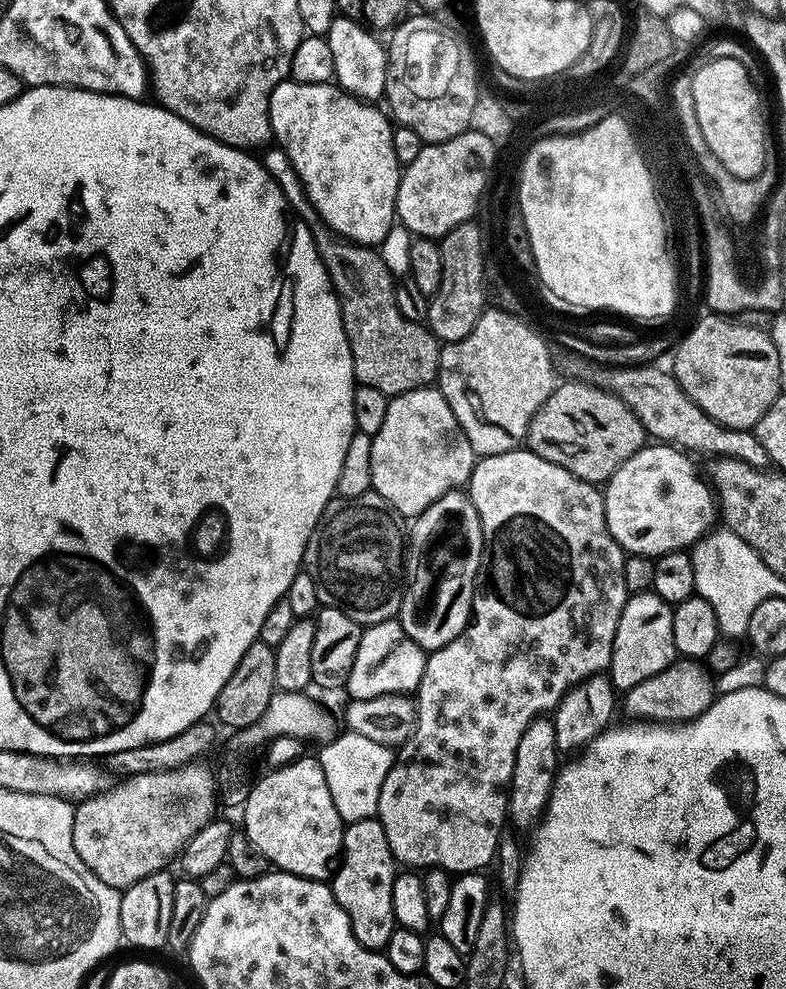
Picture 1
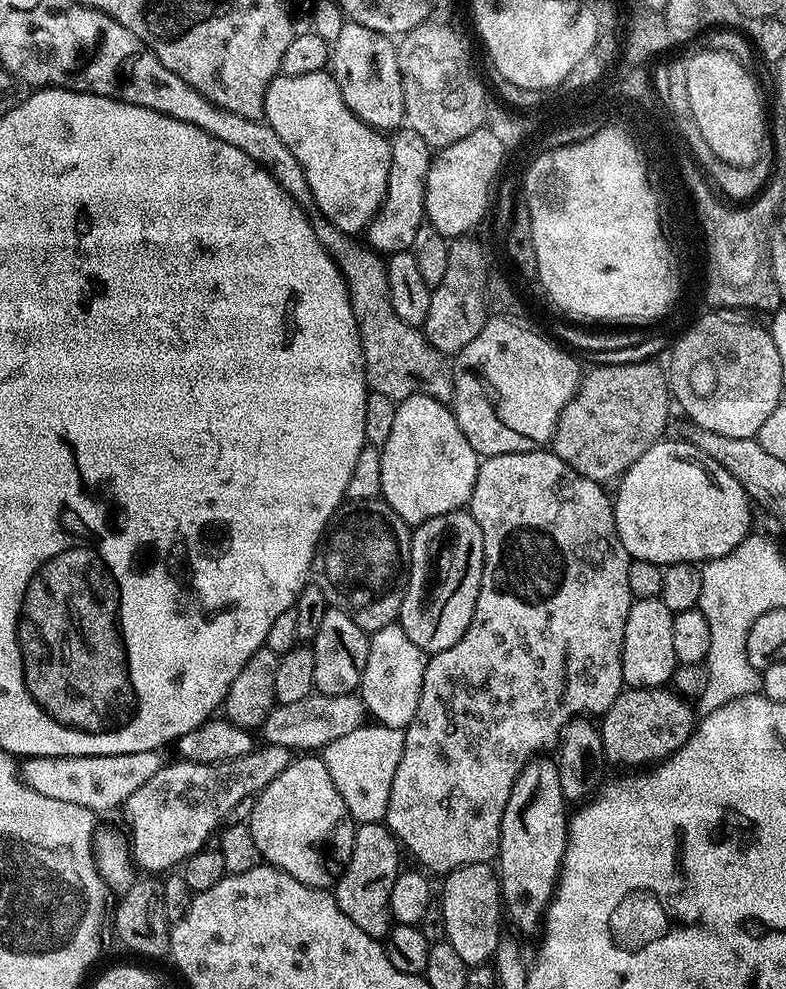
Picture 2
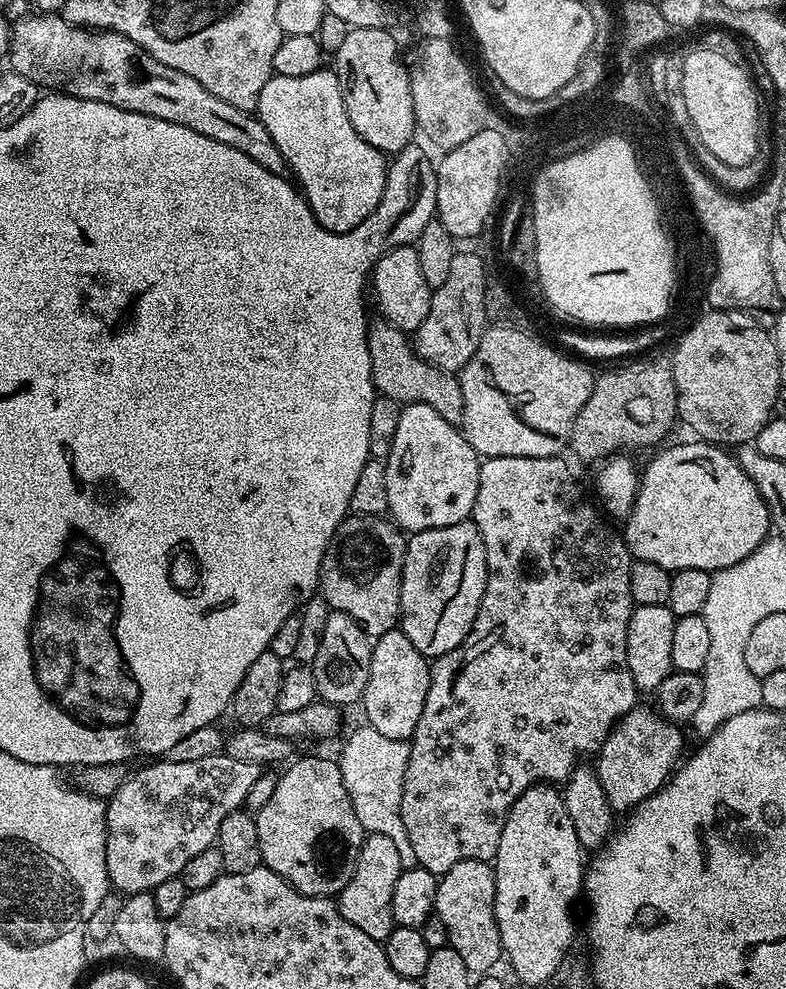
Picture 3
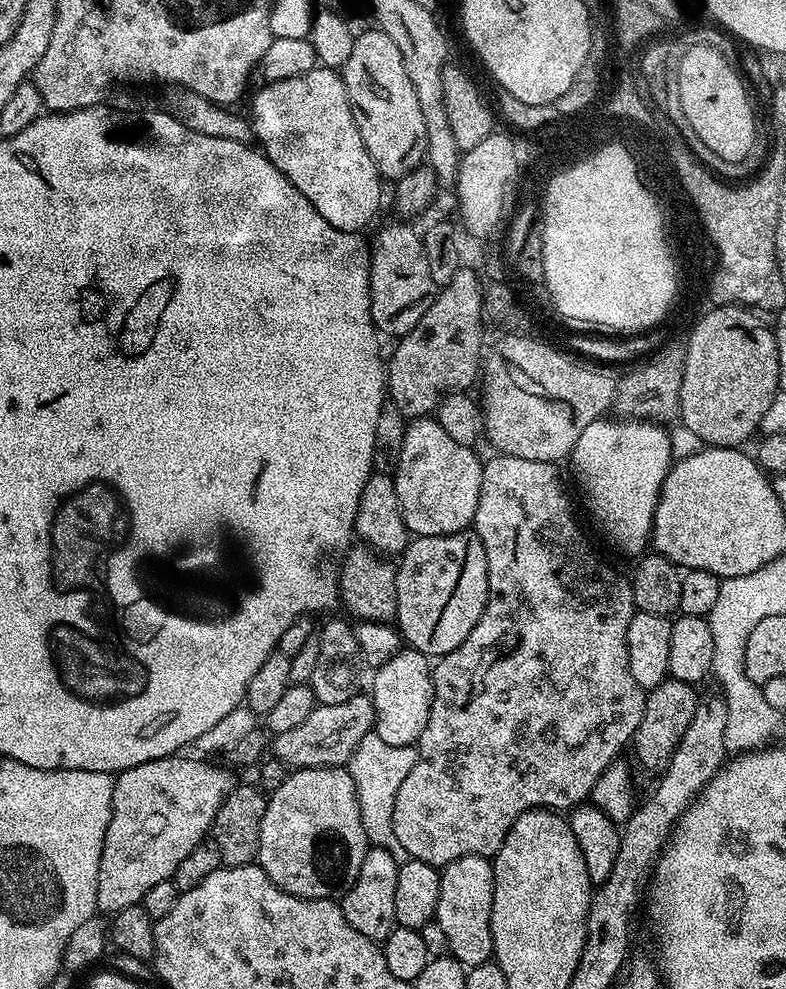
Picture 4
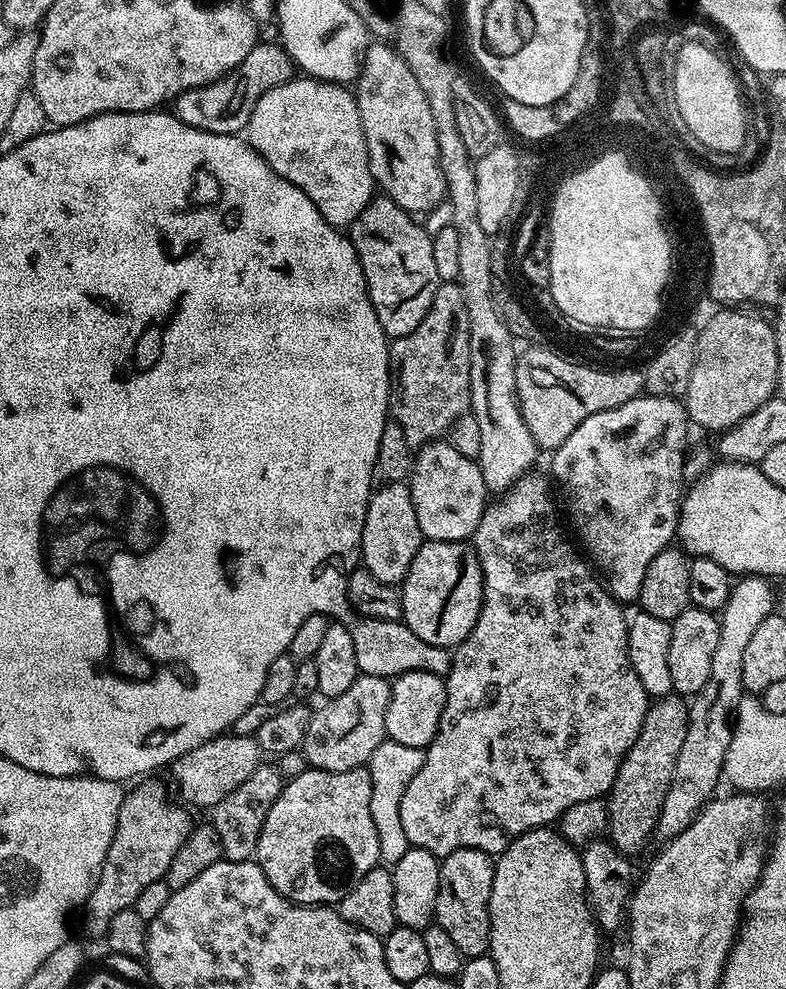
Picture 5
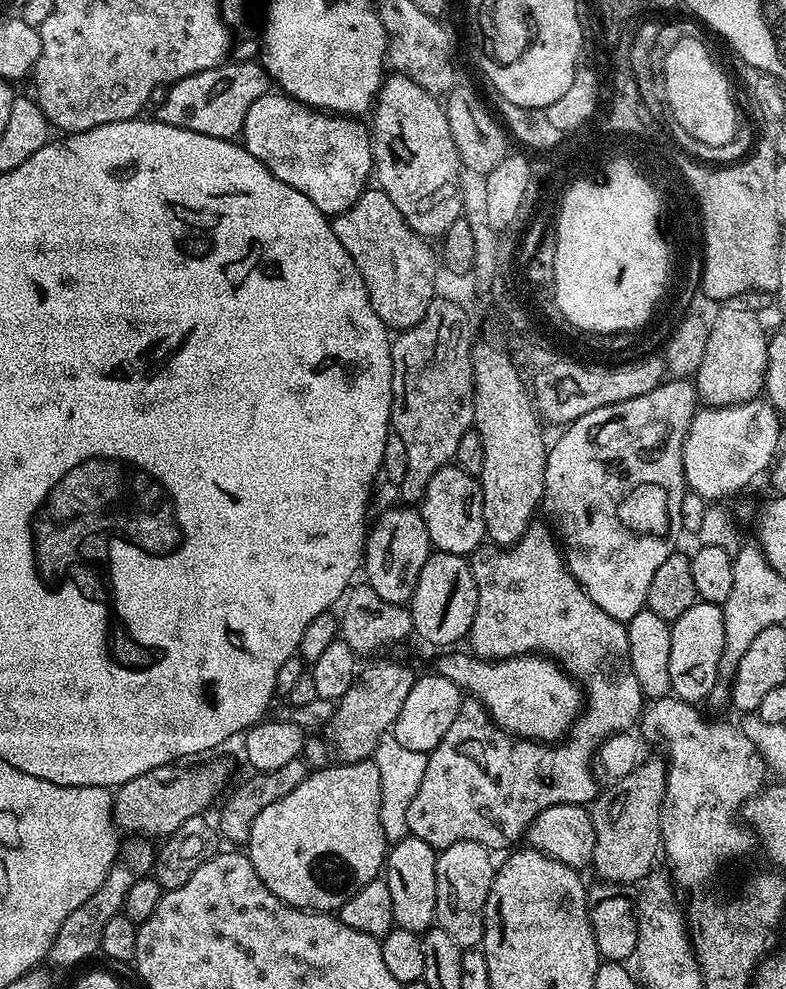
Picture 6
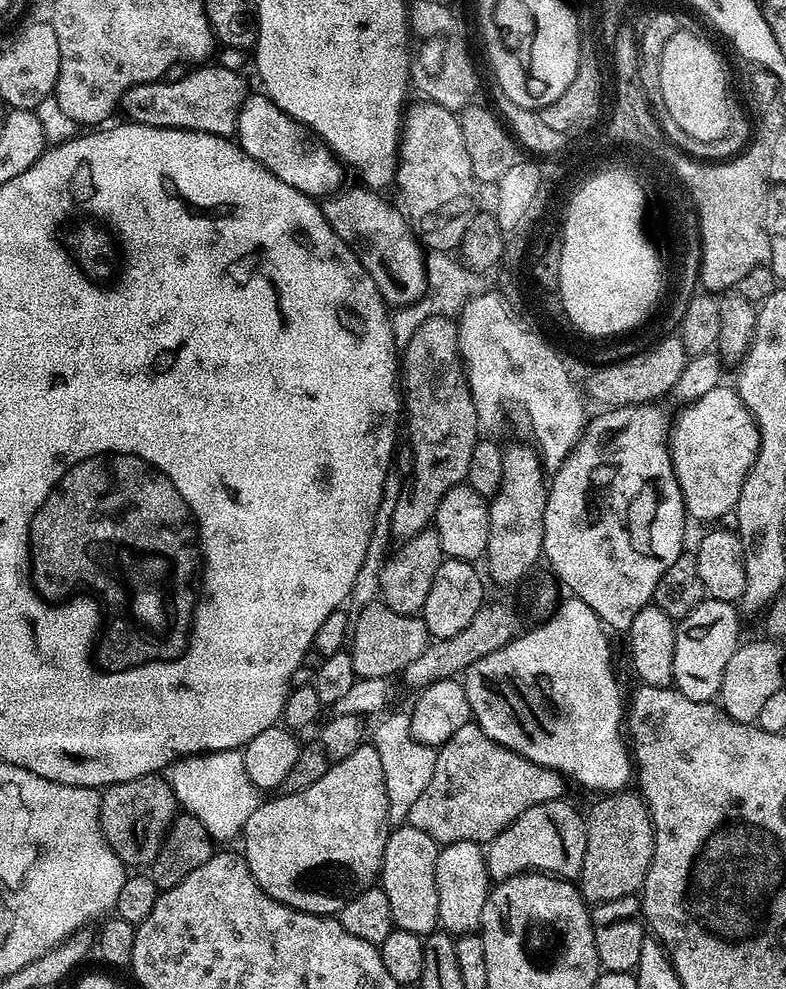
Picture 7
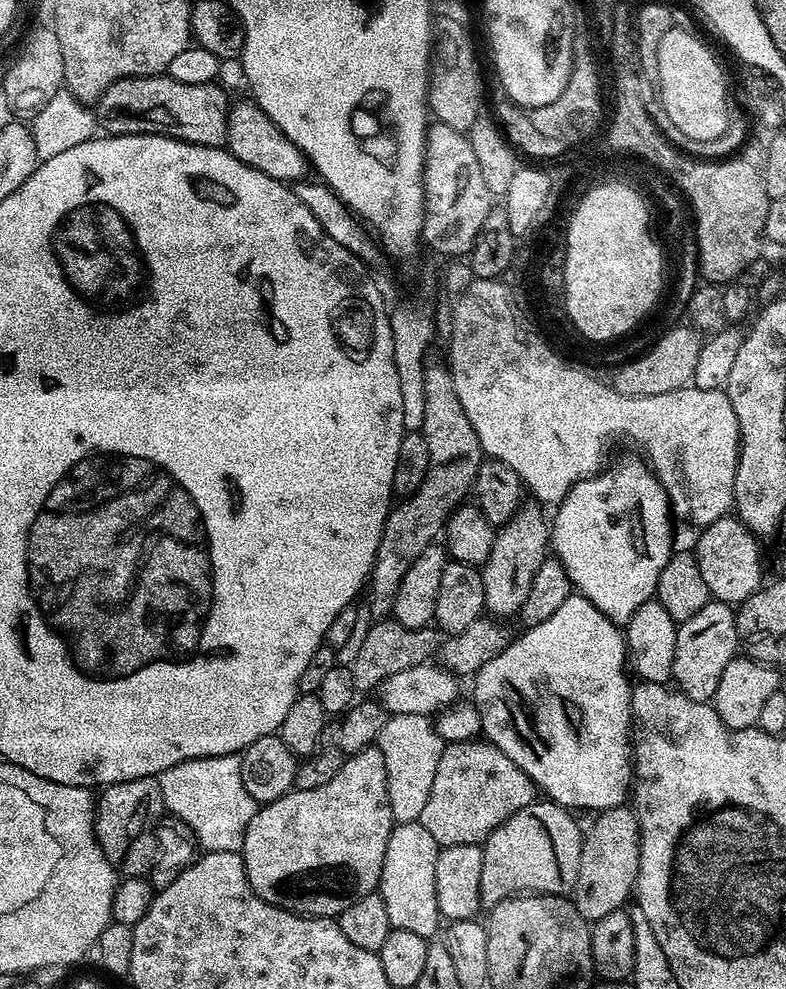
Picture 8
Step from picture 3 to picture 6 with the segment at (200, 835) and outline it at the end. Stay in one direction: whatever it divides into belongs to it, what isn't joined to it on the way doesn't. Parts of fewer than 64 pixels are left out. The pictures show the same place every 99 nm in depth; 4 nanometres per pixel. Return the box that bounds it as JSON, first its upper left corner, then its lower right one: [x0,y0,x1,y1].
[47,838,157,968]

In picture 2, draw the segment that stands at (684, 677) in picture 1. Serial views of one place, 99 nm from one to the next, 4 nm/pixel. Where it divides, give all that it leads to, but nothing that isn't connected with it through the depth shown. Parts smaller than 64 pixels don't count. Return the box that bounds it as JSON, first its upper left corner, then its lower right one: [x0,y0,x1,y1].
[598,686,698,766]

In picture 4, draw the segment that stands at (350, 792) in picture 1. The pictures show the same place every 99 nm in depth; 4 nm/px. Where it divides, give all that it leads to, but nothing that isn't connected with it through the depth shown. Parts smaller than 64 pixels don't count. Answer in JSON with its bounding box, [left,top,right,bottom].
[346,734,416,865]

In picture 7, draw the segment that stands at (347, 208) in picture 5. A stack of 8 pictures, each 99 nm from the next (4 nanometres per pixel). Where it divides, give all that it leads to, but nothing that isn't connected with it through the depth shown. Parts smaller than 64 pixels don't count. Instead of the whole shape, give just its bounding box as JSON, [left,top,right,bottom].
[235,94,345,198]

